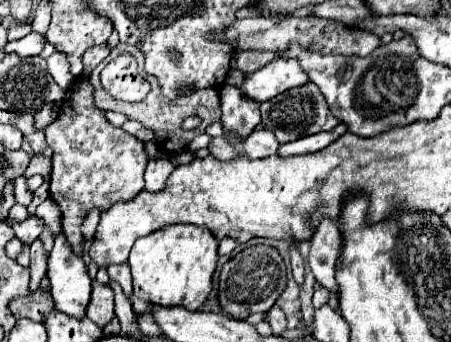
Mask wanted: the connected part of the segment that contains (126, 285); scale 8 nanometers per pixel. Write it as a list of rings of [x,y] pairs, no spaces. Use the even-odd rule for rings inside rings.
[[[112,264],[108,266],[110,280],[116,280],[122,286],[122,292],[126,298],[132,296],[132,276],[130,276],[130,266],[128,264]]]

